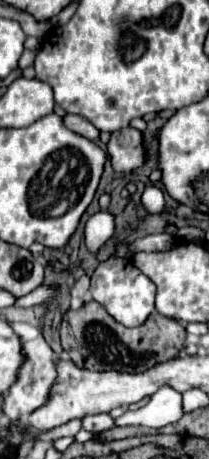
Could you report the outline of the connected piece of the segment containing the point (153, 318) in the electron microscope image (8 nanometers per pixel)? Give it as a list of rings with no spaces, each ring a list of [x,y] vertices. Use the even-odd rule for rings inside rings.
[[[86,302],[78,310],[68,310],[62,320],[60,332],[70,332],[72,340],[66,342],[70,358],[90,370],[120,370],[120,372],[144,372],[156,362],[174,358],[186,338],[186,330],[180,322],[170,320],[158,312],[152,312],[142,326],[126,328],[118,324],[98,302]],[[68,322],[68,328],[66,328]]]

